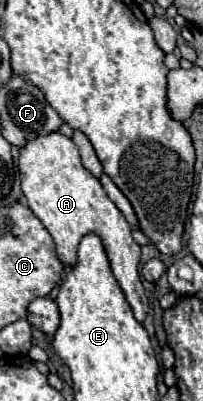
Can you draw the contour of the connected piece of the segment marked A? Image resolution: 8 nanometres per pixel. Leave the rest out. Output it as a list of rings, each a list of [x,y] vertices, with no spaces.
[[[53,131],[51,135],[39,135],[35,139],[27,139],[27,143],[19,149],[17,165],[19,165],[21,189],[27,199],[27,205],[51,233],[57,245],[57,255],[65,263],[65,267],[71,267],[75,263],[77,245],[87,235],[87,231],[101,235],[105,251],[109,255],[113,275],[119,281],[135,313],[135,319],[143,323],[149,303],[139,279],[141,247],[131,237],[129,223],[115,207],[115,203],[107,197],[101,181],[93,175],[87,175],[87,171],[83,171],[83,163],[79,163],[79,149],[75,147],[73,139],[65,137],[59,131]]]

